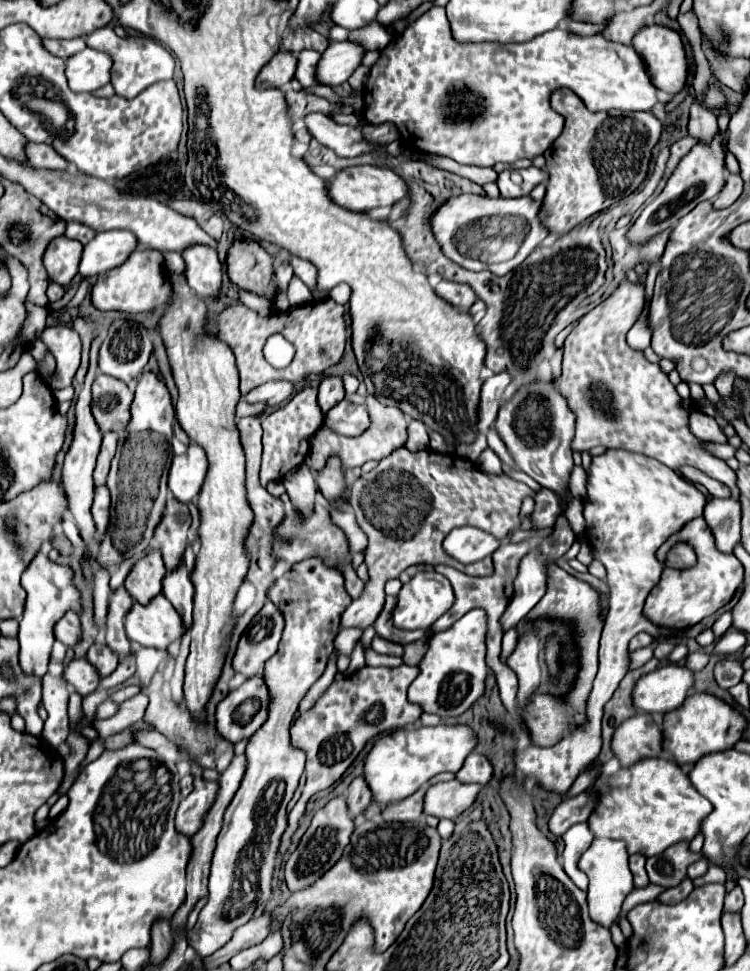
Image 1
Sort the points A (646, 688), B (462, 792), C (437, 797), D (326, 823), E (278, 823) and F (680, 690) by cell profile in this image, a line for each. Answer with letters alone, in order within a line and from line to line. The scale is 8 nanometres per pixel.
A F
B C
D
E

